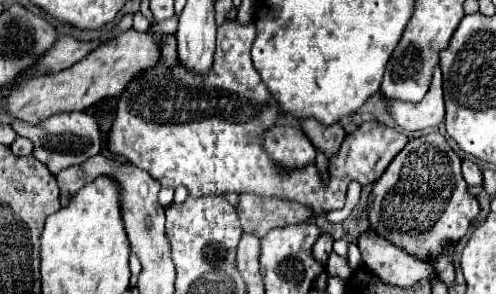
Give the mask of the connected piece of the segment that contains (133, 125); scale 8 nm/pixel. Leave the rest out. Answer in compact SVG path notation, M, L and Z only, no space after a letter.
M224 22L218 26L218 46L214 54L214 66L206 78L192 78L182 70L182 66L166 68L164 62L154 70L138 76L126 92L118 98L116 120L108 136L108 148L114 154L126 156L134 166L146 170L154 176L162 188L176 188L184 184L192 196L220 196L224 192L254 192L254 194L272 194L290 200L298 200L314 210L314 214L330 212L336 208L344 208L344 190L352 180L358 180L362 186L376 182L388 164L398 156L398 152L408 144L408 136L394 128L386 128L378 122L366 122L348 134L342 142L342 148L336 158L330 160L330 184L324 186L320 182L316 166L308 166L302 170L282 172L274 166L270 156L260 146L260 136L266 128L274 126L280 110L274 106L274 98L266 90L260 74L254 70L250 60L250 46L254 40L254 24L240 26L238 22Z

